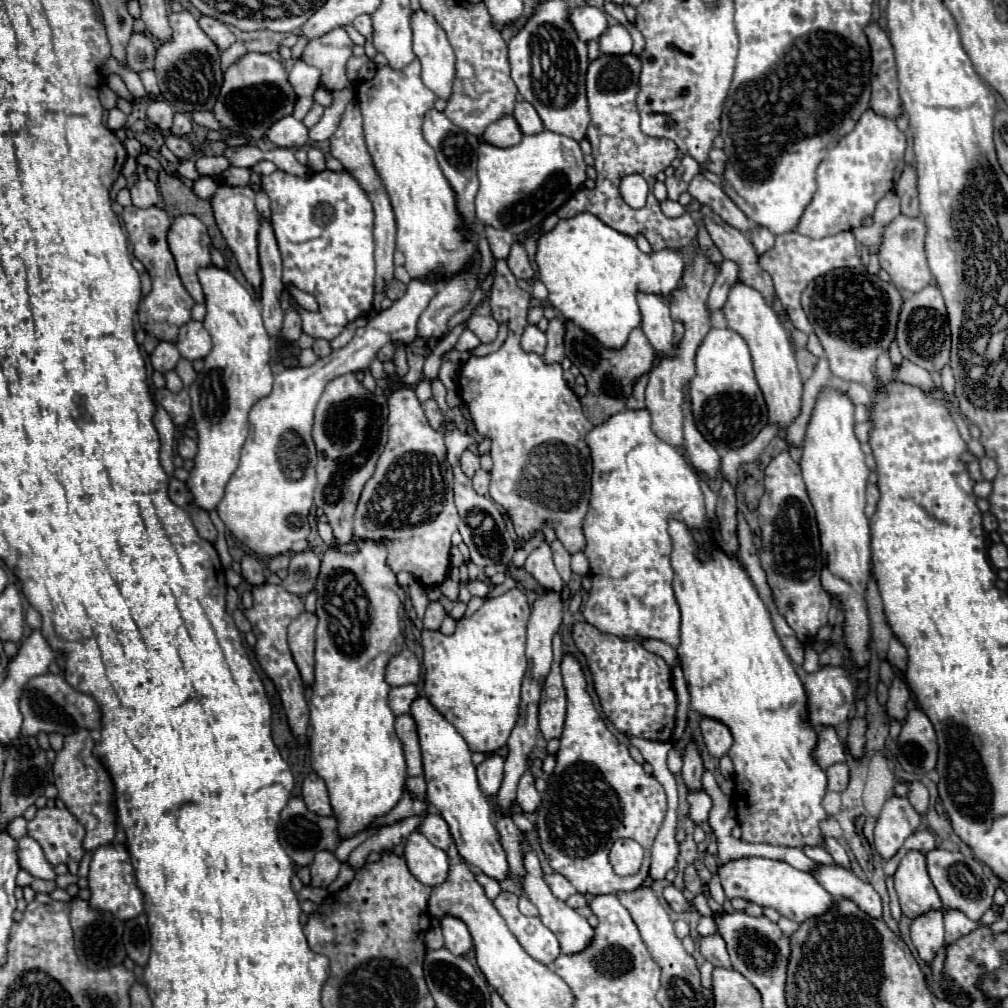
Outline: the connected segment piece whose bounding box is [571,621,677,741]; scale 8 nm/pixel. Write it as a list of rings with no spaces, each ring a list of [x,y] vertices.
[[[585,621],[575,623],[571,635],[589,663],[595,693],[607,719],[625,735],[649,741],[671,741],[677,711],[671,667],[659,655],[649,653],[639,641],[601,633]]]

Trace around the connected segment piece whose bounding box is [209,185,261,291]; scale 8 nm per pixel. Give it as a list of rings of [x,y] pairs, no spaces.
[[[219,185],[217,193],[209,199],[213,213],[215,213],[215,221],[229,245],[229,249],[233,251],[245,279],[255,287],[255,291],[259,291],[261,287],[261,269],[259,269],[259,255],[257,255],[257,233],[261,229],[261,215],[255,209],[255,191],[245,185],[245,187],[229,187],[229,185]]]

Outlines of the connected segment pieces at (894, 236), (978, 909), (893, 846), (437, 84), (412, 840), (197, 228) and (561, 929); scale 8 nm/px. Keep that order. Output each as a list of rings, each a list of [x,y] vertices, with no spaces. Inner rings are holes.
[[[899,215],[885,229],[885,237],[883,237],[883,243],[881,243],[881,249],[879,249],[879,263],[881,263],[881,269],[885,269],[891,275],[891,281],[899,289],[917,293],[925,285],[929,285],[931,279],[933,279],[933,275],[929,271],[929,265],[927,265],[927,259],[925,259],[923,241],[925,241],[925,223],[923,223],[923,217],[905,217],[905,215]]]
[[[933,849],[927,853],[927,869],[929,869],[929,877],[941,897],[943,907],[959,909],[973,921],[981,919],[981,915],[991,907],[993,893],[999,883],[993,877],[993,873],[987,867],[983,867],[981,863],[977,863],[975,859],[967,859],[963,853]],[[981,877],[983,877],[983,889],[981,889]]]
[[[891,797],[879,813],[875,827],[875,849],[883,859],[891,859],[903,841],[919,827],[921,817],[907,797]]]
[[[425,11],[411,15],[413,27],[413,53],[423,67],[423,83],[443,101],[453,93],[455,81],[455,55],[445,37],[445,31]]]
[[[413,831],[405,845],[405,861],[409,871],[429,887],[441,885],[449,875],[449,857],[427,841],[421,831]]]
[[[195,215],[177,217],[173,229],[169,229],[169,247],[185,289],[197,303],[205,303],[197,269],[211,265],[211,237],[207,227]]]
[[[525,843],[525,849],[523,849],[523,855],[525,855],[525,869],[527,869],[527,875],[525,879],[521,881],[523,885],[523,893],[533,901],[533,905],[537,905],[539,909],[539,915],[541,915],[541,921],[555,933],[555,937],[559,939],[561,943],[561,951],[565,955],[575,955],[575,953],[581,953],[583,949],[587,949],[595,937],[595,929],[589,925],[589,921],[579,915],[575,909],[569,909],[561,899],[553,897],[553,893],[549,891],[549,887],[545,885],[543,881],[543,871],[541,871],[541,865],[539,865],[539,859],[535,855],[535,851]]]

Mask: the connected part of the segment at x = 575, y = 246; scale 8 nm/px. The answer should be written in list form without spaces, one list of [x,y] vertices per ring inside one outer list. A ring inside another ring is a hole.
[[[581,213],[571,219],[561,219],[557,227],[545,233],[537,243],[539,279],[549,289],[549,303],[571,323],[593,335],[605,349],[621,349],[629,333],[641,325],[641,311],[637,305],[639,293],[655,293],[669,297],[683,279],[685,255],[679,249],[663,249],[643,253],[635,239],[611,229],[591,213]]]

